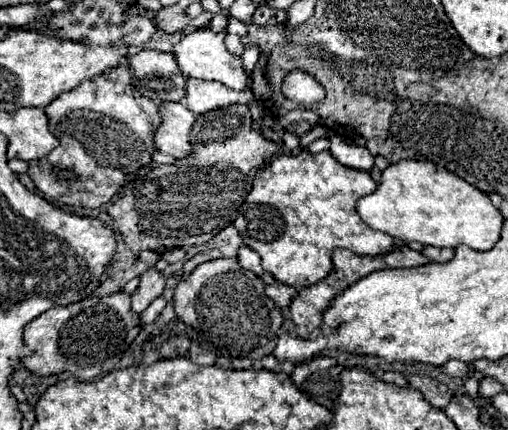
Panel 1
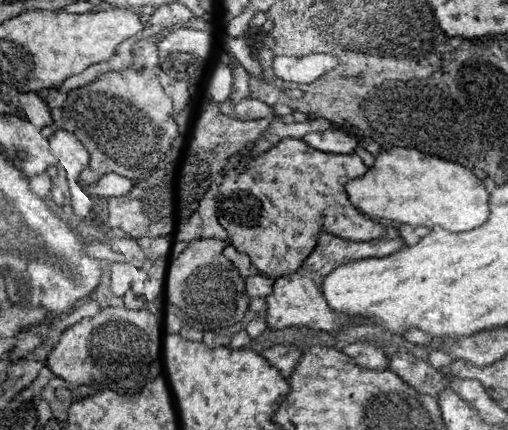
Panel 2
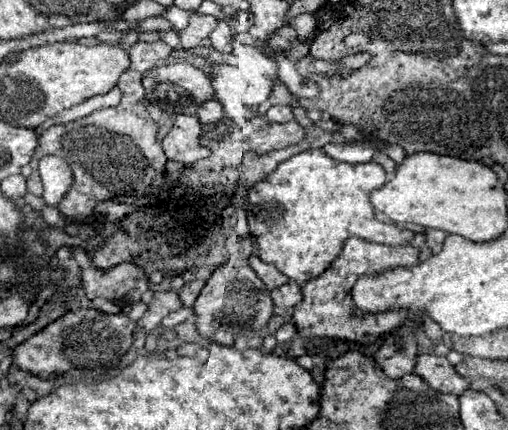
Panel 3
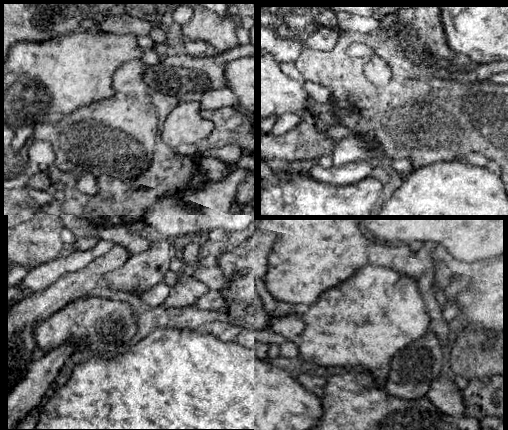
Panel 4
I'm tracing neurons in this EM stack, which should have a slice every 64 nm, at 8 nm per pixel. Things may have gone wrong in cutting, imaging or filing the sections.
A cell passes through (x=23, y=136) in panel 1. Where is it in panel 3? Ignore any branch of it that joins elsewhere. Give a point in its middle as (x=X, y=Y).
(x=1, y=150)

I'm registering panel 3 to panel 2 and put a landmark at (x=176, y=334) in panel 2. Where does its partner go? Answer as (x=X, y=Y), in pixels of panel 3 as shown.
(x=199, y=364)

